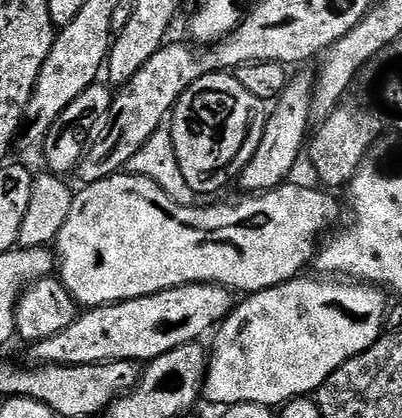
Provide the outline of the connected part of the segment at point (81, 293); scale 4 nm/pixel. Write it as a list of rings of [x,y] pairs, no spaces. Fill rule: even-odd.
[[[123,170],[113,176],[104,178],[100,182],[82,184],[75,191],[72,210],[68,210],[68,218],[65,220],[64,226],[60,226],[60,234],[56,241],[56,276],[57,279],[62,281],[62,285],[73,294],[76,303],[86,308],[99,308],[105,304],[119,304],[125,300],[156,294],[160,290],[172,290],[176,286],[184,286],[185,284],[219,284],[222,288],[231,289],[238,294],[263,292],[301,277],[305,273],[302,271],[308,268],[308,265],[313,261],[314,254],[320,247],[320,241],[339,223],[339,221],[337,222],[338,204],[329,195],[333,196],[329,191],[321,190],[319,187],[304,189],[301,186],[284,183],[278,188],[270,189],[268,192],[243,195],[241,197],[243,200],[239,204],[210,204],[207,208],[198,208],[199,206],[177,204],[172,198],[168,198],[168,194],[164,194],[164,190],[160,190],[156,186],[156,182]]]

